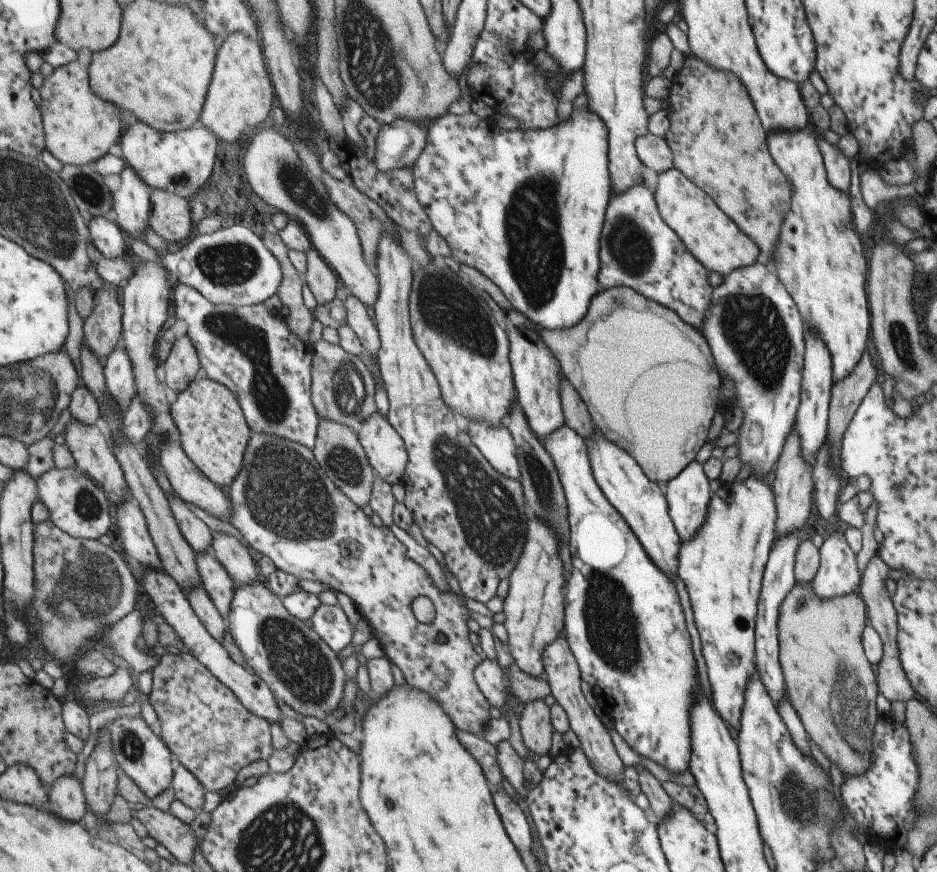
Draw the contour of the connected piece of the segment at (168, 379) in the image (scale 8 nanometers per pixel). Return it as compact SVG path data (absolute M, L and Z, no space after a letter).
M186 335L173 342L162 366L163 381L176 394L185 389L195 376L200 374L197 354Z

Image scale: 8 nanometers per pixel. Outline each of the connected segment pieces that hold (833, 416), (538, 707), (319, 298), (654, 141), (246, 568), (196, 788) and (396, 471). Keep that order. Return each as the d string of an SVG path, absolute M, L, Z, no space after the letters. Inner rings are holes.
M863 350L863 354L861 354L861 358L857 360L855 368L853 368L853 370L851 370L851 372L849 372L849 374L847 374L843 380L839 380L839 382L835 382L831 385L831 400L829 400L827 430L824 440L827 440L825 444L827 444L829 458L835 458L835 460L831 460L831 462L829 462L829 466L831 466L831 470L837 474L835 478L839 480L838 496L844 483L847 481L845 474L842 472L841 467L839 466L839 444L841 444L843 432L845 432L857 406L859 406L861 400L865 398L865 394L867 394L867 390L869 390L869 387L875 382L876 376L877 367L875 367L872 363L872 359L867 350Z
M542 699L520 706L519 731L523 745L529 753L537 757L548 755L553 730L548 706Z
M311 247L304 252L306 272L302 277L304 285L311 292L316 305L323 305L334 300L337 278L324 264L318 253Z
M647 132L635 140L634 148L641 165L657 175L672 168L672 155L663 138Z
M212 532L209 551L223 566L235 586L255 581L257 566L237 536Z
M180 764L172 772L171 788L175 794L174 799L193 812L202 810L205 788Z
M377 411L371 414L361 423L356 438L374 474L390 486L400 483L407 463L406 451L385 416Z

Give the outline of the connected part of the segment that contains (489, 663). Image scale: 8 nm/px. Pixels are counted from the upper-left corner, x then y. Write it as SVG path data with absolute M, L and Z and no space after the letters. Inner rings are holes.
M495 659L481 660L472 673L473 681L479 688L485 701L496 709L506 704L508 693L503 682L502 668Z

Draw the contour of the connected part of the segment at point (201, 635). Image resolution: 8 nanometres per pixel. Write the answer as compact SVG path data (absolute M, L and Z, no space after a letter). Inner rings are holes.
M151 567L143 569L142 579L143 590L151 604L155 607L155 613L160 615L164 622L175 632L188 652L206 670L209 670L217 680L233 692L233 695L241 702L241 705L254 716L267 720L270 724L273 721L279 722L282 716L277 708L275 698L268 687L254 675L248 668L243 668L233 663L227 652L205 631L197 616L193 613L189 602L179 586L163 571L156 571Z

